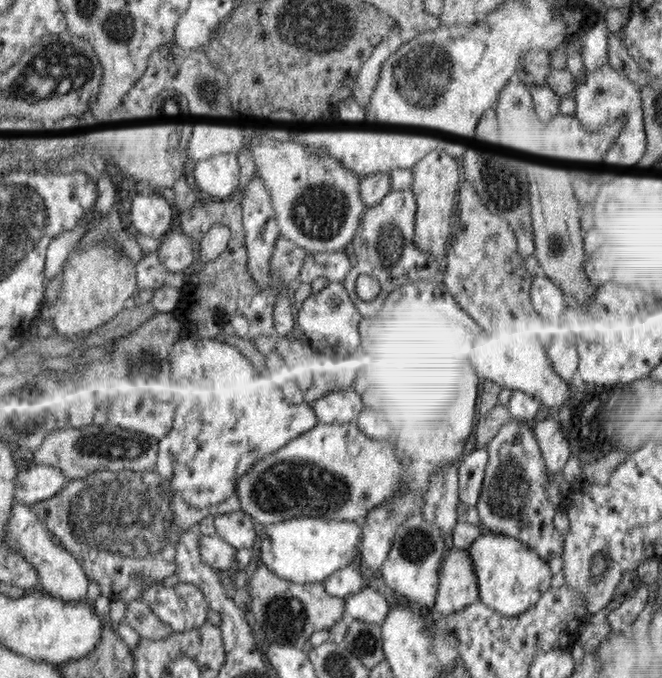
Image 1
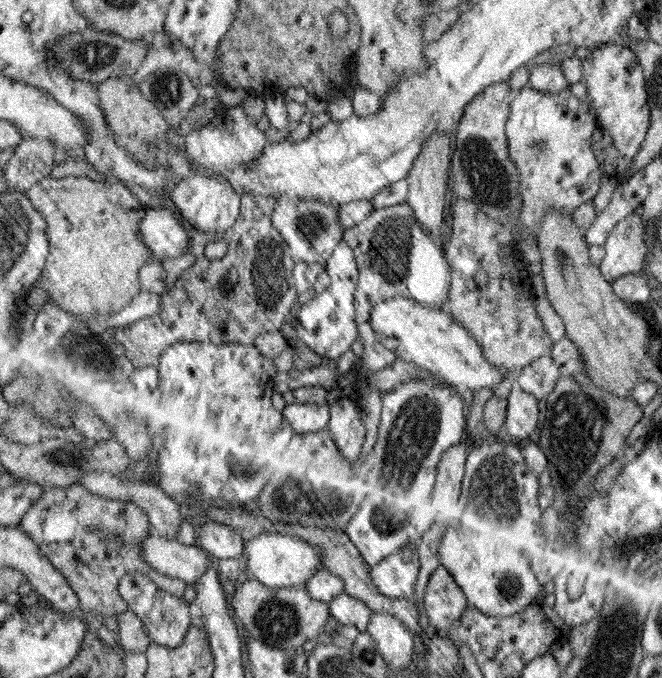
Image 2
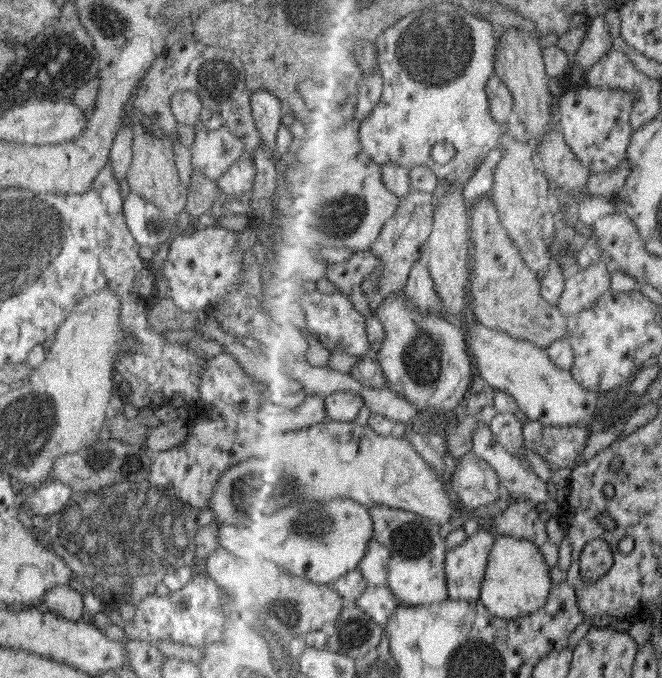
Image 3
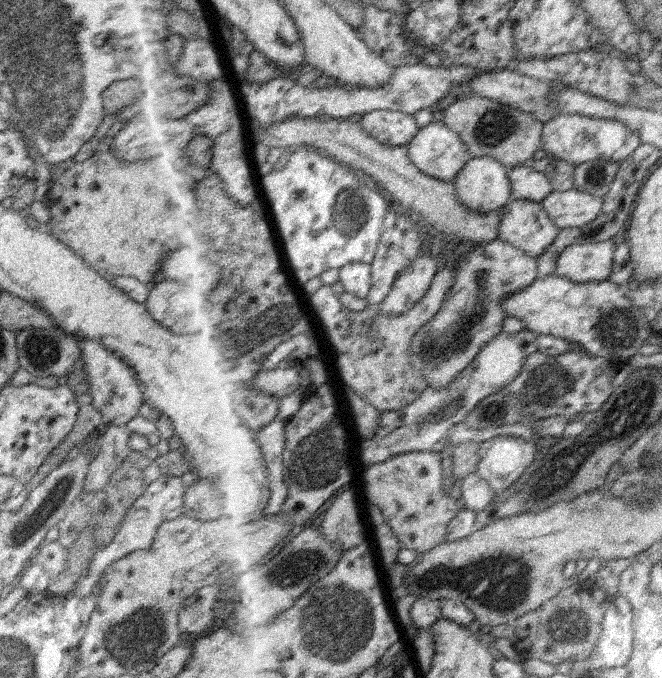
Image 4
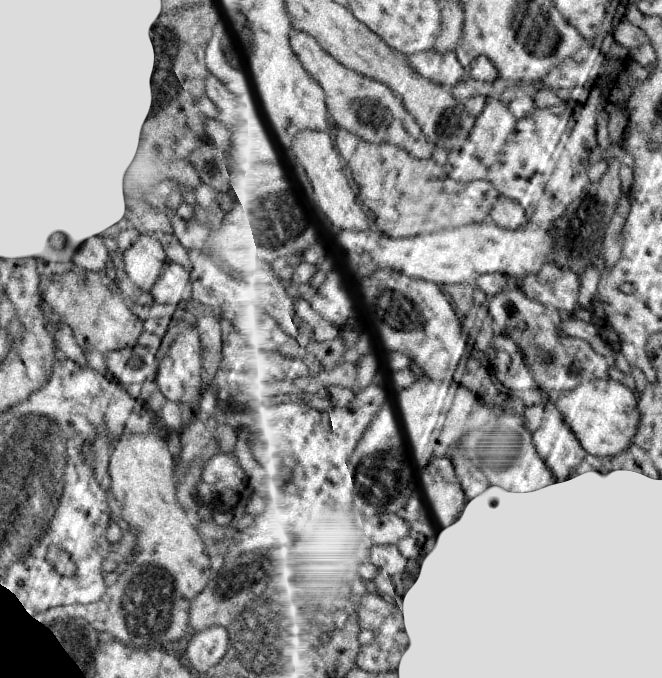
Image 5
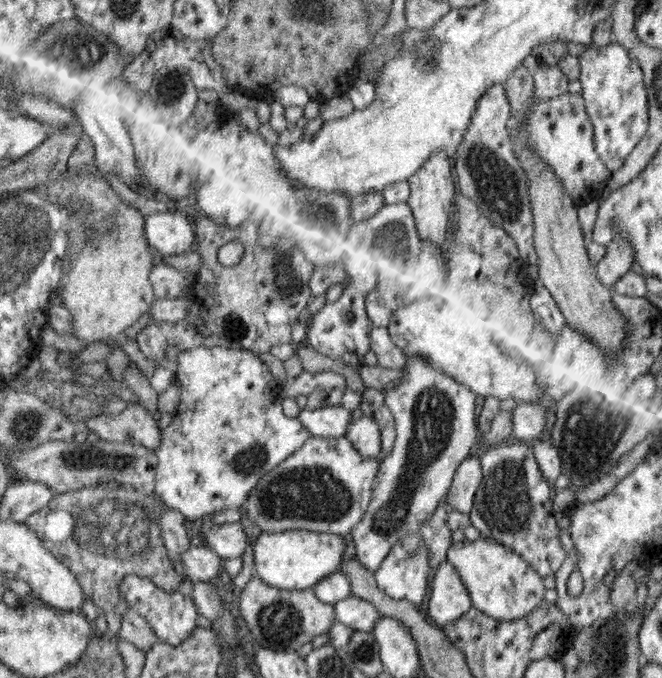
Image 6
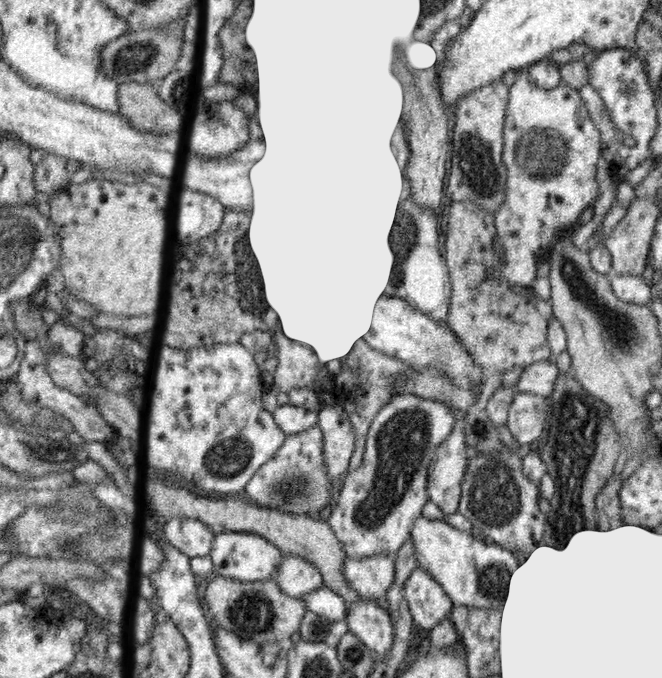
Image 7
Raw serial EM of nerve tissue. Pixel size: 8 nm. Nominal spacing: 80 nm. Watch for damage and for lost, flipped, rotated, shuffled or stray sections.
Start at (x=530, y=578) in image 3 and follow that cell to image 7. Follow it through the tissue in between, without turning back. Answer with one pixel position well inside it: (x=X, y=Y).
(x=477, y=574)

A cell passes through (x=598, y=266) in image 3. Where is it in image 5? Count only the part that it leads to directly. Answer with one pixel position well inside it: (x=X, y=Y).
(x=492, y=129)

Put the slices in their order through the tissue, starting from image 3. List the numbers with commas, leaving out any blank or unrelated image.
3, 5, 1, 6, 2, 7, 4

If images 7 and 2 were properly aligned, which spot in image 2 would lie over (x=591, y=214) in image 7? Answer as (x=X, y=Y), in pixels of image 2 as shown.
(x=589, y=211)

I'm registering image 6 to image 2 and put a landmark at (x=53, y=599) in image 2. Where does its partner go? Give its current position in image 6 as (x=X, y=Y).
(x=52, y=599)

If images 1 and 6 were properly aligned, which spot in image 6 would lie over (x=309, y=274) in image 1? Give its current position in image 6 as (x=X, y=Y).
(x=323, y=286)

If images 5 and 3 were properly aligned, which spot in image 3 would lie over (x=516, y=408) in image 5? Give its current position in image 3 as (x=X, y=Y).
(x=448, y=519)

